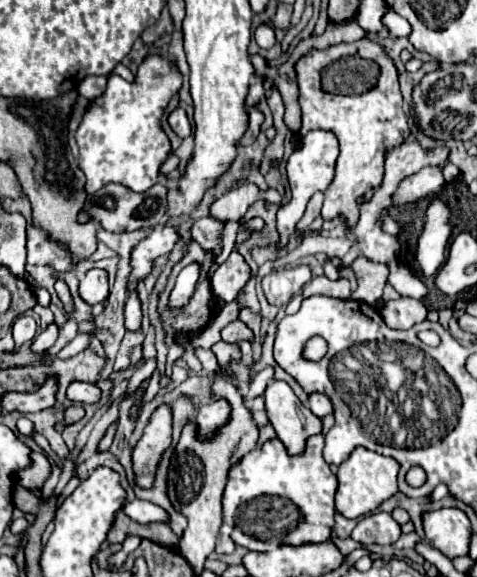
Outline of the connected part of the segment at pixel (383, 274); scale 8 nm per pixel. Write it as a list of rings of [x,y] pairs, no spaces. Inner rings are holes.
[[[358,257],[348,265],[354,271],[358,281],[358,291],[352,293],[354,301],[366,301],[372,305],[382,297],[382,289],[388,279],[388,267],[382,263],[372,263],[364,257]]]

